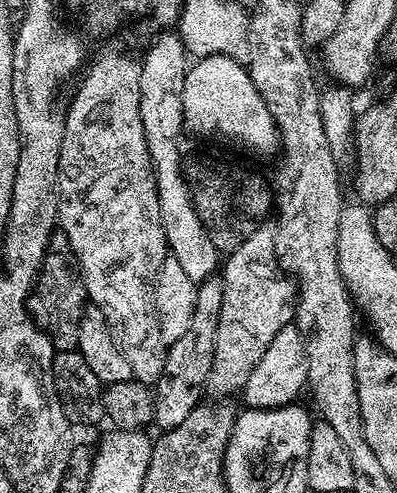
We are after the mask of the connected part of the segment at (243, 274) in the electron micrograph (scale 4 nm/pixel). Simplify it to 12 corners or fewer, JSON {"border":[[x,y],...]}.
{"border":[[272,226],[219,275],[213,397],[244,392],[297,314]]}

